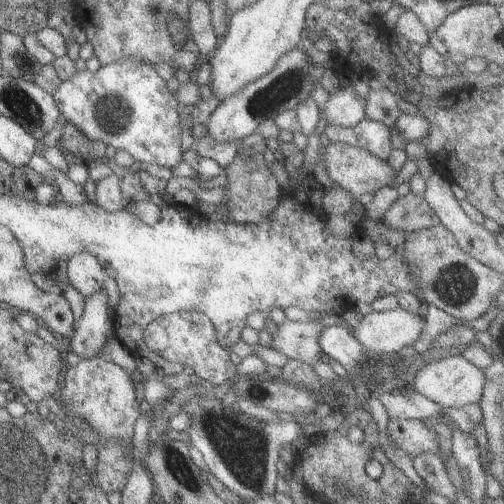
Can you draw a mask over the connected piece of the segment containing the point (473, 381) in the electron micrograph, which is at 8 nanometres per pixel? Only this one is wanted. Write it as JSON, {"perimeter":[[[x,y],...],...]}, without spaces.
{"perimeter":[[[452,353],[446,358],[424,363],[415,377],[413,389],[428,400],[446,408],[460,408],[472,403],[479,403],[483,393],[485,374],[481,368],[468,362],[461,354]]]}

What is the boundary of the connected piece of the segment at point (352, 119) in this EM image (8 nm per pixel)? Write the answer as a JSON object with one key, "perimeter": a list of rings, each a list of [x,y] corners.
{"perimeter":[[[354,90],[336,91],[326,100],[319,118],[323,118],[326,124],[351,127],[364,119],[364,106],[366,99],[356,96]]]}

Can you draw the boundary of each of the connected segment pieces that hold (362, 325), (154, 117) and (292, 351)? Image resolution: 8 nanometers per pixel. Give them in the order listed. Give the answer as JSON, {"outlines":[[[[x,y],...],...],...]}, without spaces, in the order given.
{"outlines":[[[[367,308],[352,334],[372,355],[393,355],[418,340],[424,322],[423,309],[412,313],[400,308],[381,312]]],[[[138,56],[122,58],[118,62],[101,66],[96,71],[90,71],[88,68],[78,70],[68,80],[61,82],[51,95],[58,110],[66,118],[66,123],[74,124],[90,140],[125,150],[141,165],[150,163],[172,169],[183,161],[180,147],[180,102],[158,72]]],[[[301,321],[282,322],[272,334],[272,344],[276,352],[285,354],[289,359],[296,359],[306,364],[316,364],[322,361],[322,350],[318,336],[322,332],[322,326],[318,323]]]]}

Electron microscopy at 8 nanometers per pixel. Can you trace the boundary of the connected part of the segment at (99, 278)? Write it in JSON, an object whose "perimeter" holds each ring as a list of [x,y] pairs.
{"perimeter":[[[80,252],[67,260],[65,268],[67,270],[66,278],[70,279],[70,284],[84,298],[103,288],[104,269],[95,256]]]}

